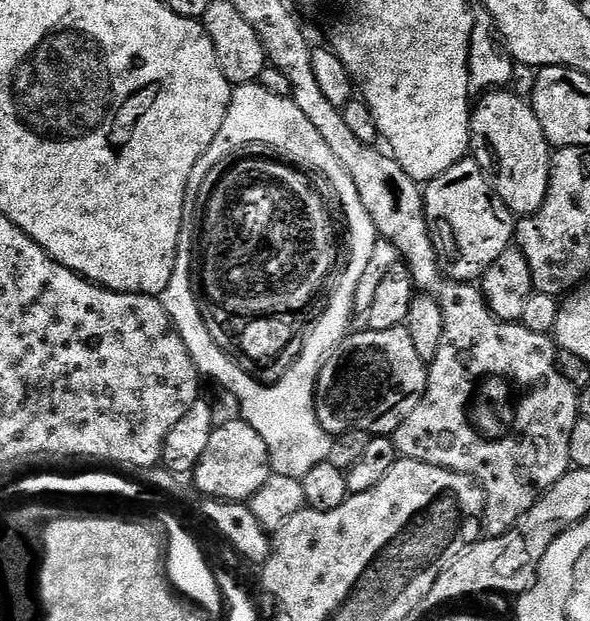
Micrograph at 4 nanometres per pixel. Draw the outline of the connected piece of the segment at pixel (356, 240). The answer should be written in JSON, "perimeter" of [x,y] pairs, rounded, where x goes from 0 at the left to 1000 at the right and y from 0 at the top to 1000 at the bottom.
{"perimeter":[[[436,132],[400,137],[390,153],[385,188],[380,192],[378,203],[373,205],[371,216],[324,274],[322,298],[334,303],[334,298],[344,295],[368,266],[388,248],[397,250],[410,233],[422,230],[422,225],[442,225],[442,229],[475,235],[485,243],[488,256],[500,258],[502,254],[505,261],[500,261],[505,266],[514,264],[537,274],[561,295],[561,303],[578,329],[578,345],[592,345],[592,351],[595,351],[593,357],[585,362],[585,372],[590,377],[588,393],[595,409],[578,454],[592,464],[600,462],[612,451],[624,422],[636,409],[636,396],[642,385],[639,366],[629,356],[622,335],[614,330],[608,306],[603,304],[602,293],[588,280],[586,271],[568,254],[556,240],[554,229],[542,221],[541,209],[534,208],[514,177],[508,177],[505,167],[492,156],[459,151]]]}

